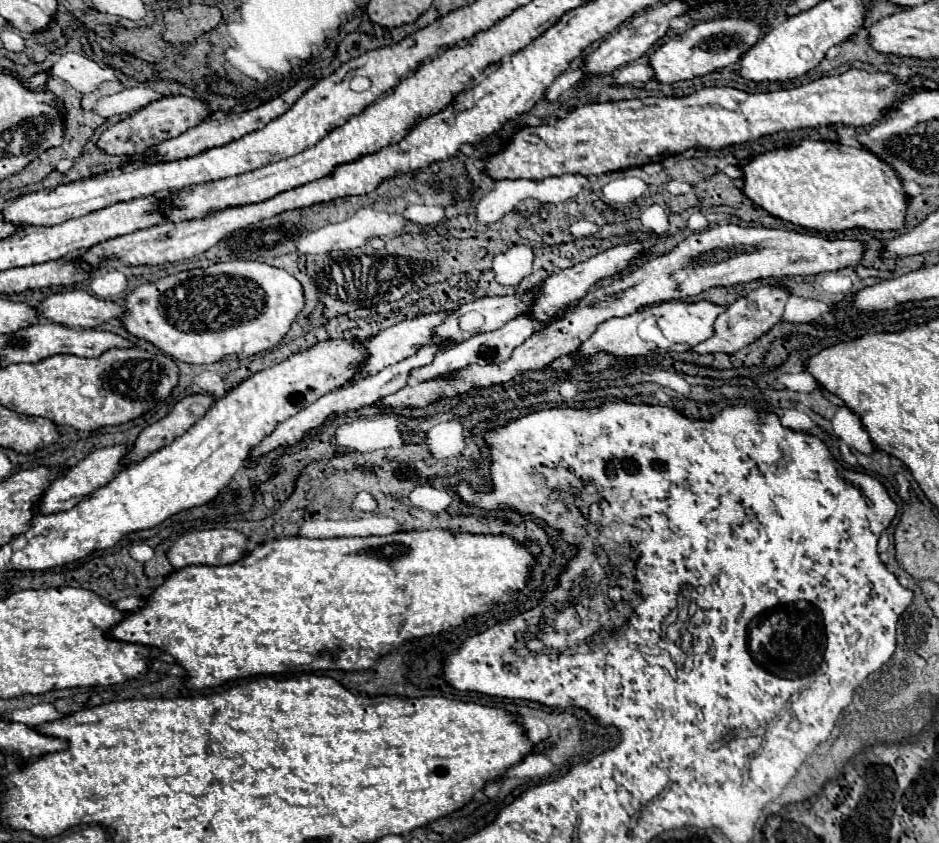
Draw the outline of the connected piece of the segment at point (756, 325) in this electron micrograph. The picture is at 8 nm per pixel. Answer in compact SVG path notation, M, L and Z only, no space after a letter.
M760 286L758 290L752 290L750 294L738 298L734 304L730 304L726 308L726 312L722 312L716 322L714 322L714 336L710 336L708 340L704 340L702 344L694 346L692 352L696 354L716 354L716 352L738 352L744 346L752 344L754 340L758 340L760 336L764 336L776 322L780 322L782 312L784 312L784 304L790 298L790 292L786 288L772 288L772 286Z

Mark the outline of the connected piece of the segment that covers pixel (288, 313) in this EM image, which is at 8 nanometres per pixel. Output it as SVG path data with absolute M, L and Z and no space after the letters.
M234 260L140 284L126 296L126 314L120 320L132 336L152 342L174 360L188 364L214 364L224 358L248 358L274 348L290 332L290 324L302 312L304 302L302 284L288 272L262 262Z

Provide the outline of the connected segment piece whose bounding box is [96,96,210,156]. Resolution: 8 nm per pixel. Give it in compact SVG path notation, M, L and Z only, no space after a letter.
M168 96L168 98L160 98L152 104L148 104L146 108L130 114L128 118L116 122L114 126L106 128L96 146L112 156L134 156L134 154L142 154L144 150L148 150L150 146L168 140L168 138L176 138L178 134L186 132L192 126L198 126L204 118L210 116L210 108L206 102L196 100L196 98L188 98L188 96Z

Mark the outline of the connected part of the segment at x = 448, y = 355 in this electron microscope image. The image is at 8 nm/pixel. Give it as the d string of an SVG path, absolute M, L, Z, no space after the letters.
M518 316L510 322L506 322L502 328L498 330L492 330L492 332L484 332L484 334L476 334L472 336L470 340L464 340L462 344L454 344L442 352L438 352L438 356L434 356L434 360L430 364L426 364L426 368L414 368L414 372L410 372L412 378L416 378L418 382L426 382L430 378L436 378L436 376L442 376L442 374L448 374L452 370L460 370L460 368L466 368L470 364L480 364L480 366L486 366L486 364L500 364L504 360L510 358L512 350L516 346L520 346L528 336L532 336L532 332L538 332L546 322L538 322L538 320L532 320L528 316Z

